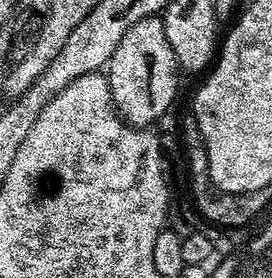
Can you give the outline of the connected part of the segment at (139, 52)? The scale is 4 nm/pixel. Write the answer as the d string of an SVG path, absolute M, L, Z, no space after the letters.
M154 16L134 23L134 27L122 35L122 43L118 43L106 66L110 95L117 113L129 125L155 126L155 121L171 107L176 97L176 73L178 66L174 51L170 51L170 39L166 39L163 20Z

